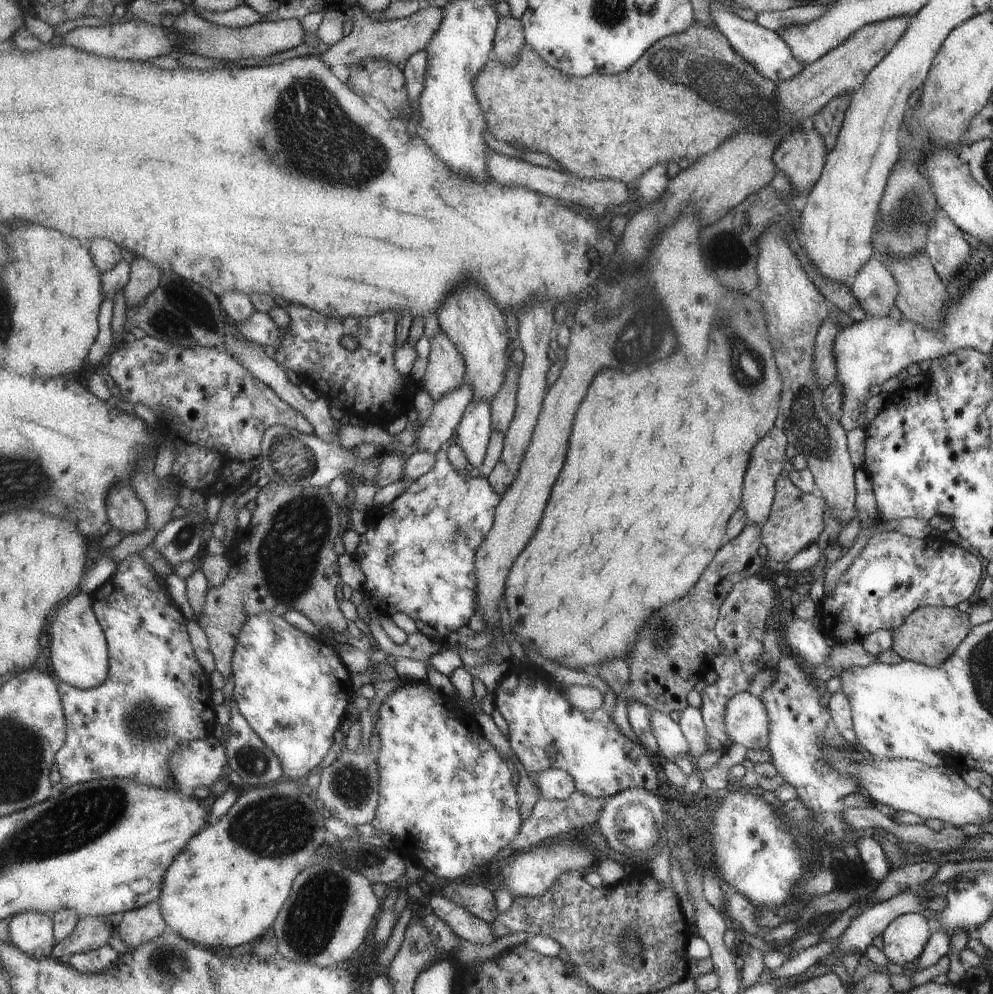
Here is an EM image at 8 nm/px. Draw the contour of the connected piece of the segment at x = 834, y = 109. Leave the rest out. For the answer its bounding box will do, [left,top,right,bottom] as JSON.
[811,96,851,154]

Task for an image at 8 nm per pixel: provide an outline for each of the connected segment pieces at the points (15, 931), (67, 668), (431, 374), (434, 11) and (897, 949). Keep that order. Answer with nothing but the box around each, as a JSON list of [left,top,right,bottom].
[[9,910,57,960],[49,594,111,690],[421,330,467,402],[317,4,443,70],[881,912,931,966]]

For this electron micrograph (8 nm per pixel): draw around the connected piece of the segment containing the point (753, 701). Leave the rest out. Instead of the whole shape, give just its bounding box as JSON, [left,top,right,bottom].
[723,692,769,750]

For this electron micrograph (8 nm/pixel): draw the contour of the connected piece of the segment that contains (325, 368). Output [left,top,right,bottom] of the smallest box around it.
[271,302,417,428]

